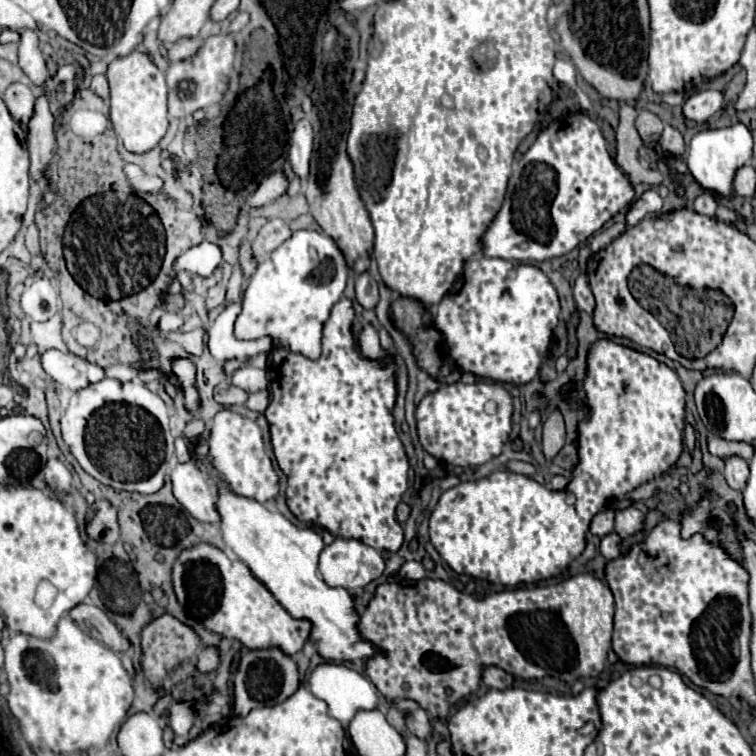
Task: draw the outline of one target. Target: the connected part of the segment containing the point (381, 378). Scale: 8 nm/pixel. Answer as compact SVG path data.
M342 298L330 312L330 318L324 324L324 334L322 334L322 356L318 360L310 360L302 354L290 352L286 346L276 346L272 350L272 356L268 358L268 382L270 382L270 406L266 410L266 418L270 422L270 434L272 434L272 448L278 460L278 466L282 468L282 472L288 476L288 488L286 488L286 498L288 498L288 506L290 510L296 514L298 520L316 524L326 528L332 536L336 538L356 538L362 540L364 544L376 548L378 552L398 552L402 542L404 542L404 528L402 524L396 520L396 506L402 500L402 496L408 490L408 456L404 452L404 446L398 438L396 426L394 426L394 404L396 404L396 380L395 374L397 365L393 357L388 360L366 358L360 354L356 340L354 340L354 332L352 332L352 324L354 324L354 306L352 300Z

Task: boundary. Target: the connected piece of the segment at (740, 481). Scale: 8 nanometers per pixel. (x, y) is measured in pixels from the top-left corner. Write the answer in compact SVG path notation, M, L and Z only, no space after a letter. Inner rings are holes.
M730 456L724 460L722 474L724 474L730 488L742 490L748 480L748 462L742 456Z

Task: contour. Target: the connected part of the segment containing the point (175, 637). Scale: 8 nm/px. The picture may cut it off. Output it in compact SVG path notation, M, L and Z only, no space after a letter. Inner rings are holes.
M166 614L144 628L142 652L146 676L154 686L158 686L158 680L164 680L168 670L198 652L198 636L194 636L192 628Z

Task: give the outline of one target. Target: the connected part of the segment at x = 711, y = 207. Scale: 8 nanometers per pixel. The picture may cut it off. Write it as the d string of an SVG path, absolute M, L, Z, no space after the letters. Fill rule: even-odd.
M702 192L698 196L698 200L694 200L694 210L702 212L706 216L714 216L716 208L718 208L718 202L716 202L716 194L714 192Z

